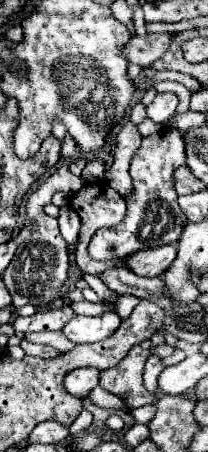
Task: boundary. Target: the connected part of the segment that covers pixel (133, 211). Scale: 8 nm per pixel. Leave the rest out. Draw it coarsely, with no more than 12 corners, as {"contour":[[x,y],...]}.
{"contour":[[181,130],[143,138],[119,226],[89,242],[93,260],[173,244],[185,230],[173,172]]}

